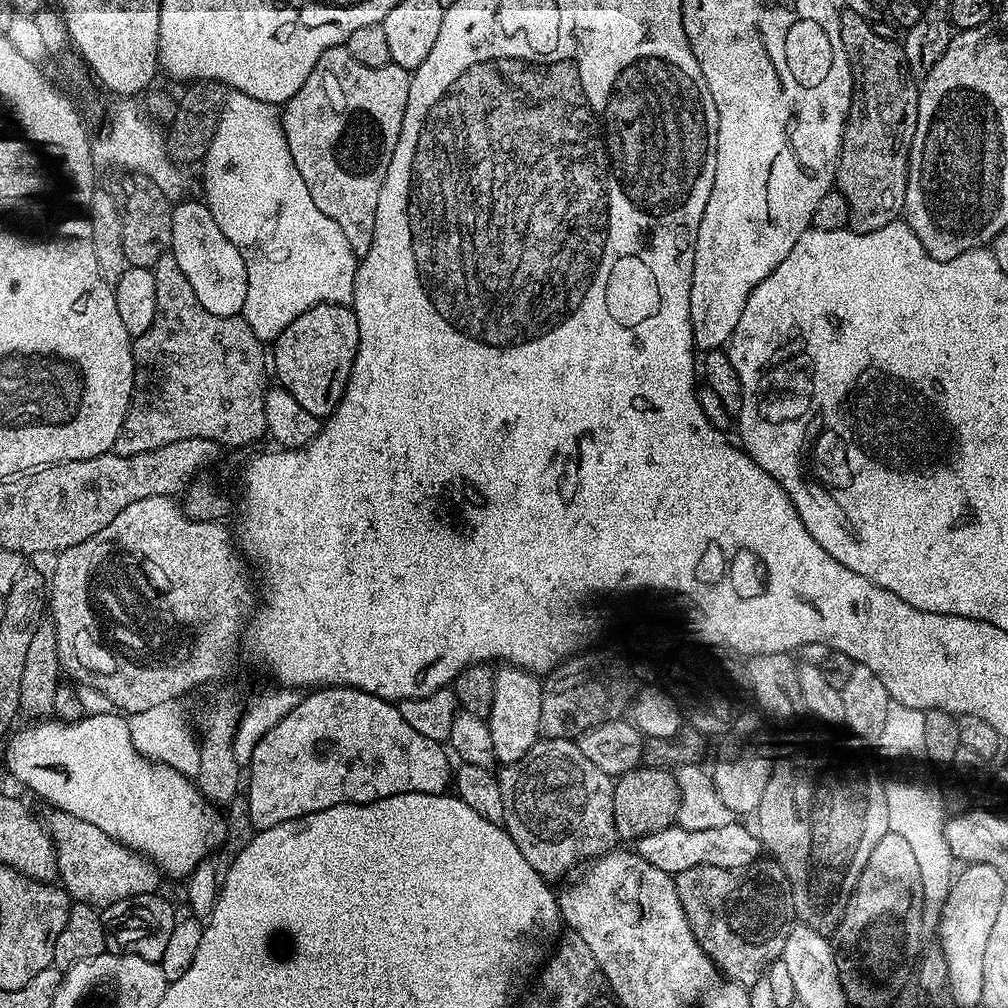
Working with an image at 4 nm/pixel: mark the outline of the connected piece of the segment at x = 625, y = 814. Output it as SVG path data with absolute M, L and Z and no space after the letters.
M641 766L630 770L614 784L614 822L617 837L621 841L635 842L651 832L673 827L676 824L679 801L676 777L669 769Z

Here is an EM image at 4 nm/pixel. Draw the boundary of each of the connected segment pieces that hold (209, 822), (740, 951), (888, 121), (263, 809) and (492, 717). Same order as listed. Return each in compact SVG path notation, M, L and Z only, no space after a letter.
M112 712L110 714L95 715L93 717L84 715L78 722L64 723L62 720L55 718L44 718L39 722L32 722L29 728L20 728L12 736L12 741L8 744L8 749L4 752L4 760L8 763L8 772L20 784L25 784L30 791L36 796L41 796L44 800L52 803L53 809L74 814L74 818L82 818L82 822L90 822L90 826L98 826L98 830L102 830L102 834L110 834L110 838L114 838L118 842L122 842L127 848L132 848L135 852L141 852L143 856L147 856L149 860L156 863L156 867L160 869L165 877L180 876L187 878L199 864L205 863L208 851L215 849L221 843L222 837L225 835L225 817L203 796L205 793L199 787L195 788L191 784L189 777L183 772L173 772L164 764L158 764L148 760L137 752L134 742L130 738L130 730L128 729L128 720L123 715Z
M764 858L749 868L690 866L690 870L675 873L678 899L698 946L713 960L724 979L733 984L751 986L761 979L771 964L780 959L786 946L786 934L792 929L796 916L792 887L782 866L772 868L775 862Z
M844 10L840 13L840 29L842 30L842 46L846 46L846 58L852 67L852 105L848 111L848 122L844 125L844 133L842 134L842 146L840 147L840 157L838 158L838 166L836 167L835 191L842 194L842 198L846 198L846 206L850 206L850 216L848 218L848 227L853 232L873 232L874 230L884 230L886 226L897 223L901 219L904 211L904 199L906 198L906 182L908 181L908 155L912 149L914 142L914 130L918 126L918 98L920 90L917 81L914 79L912 71L908 69L908 63L904 57L903 47L899 43L896 44L892 38L878 34L874 27L873 21L862 18L859 14L854 14Z
M357 688L309 691L298 706L294 706L294 710L290 710L290 714L286 714L286 718L282 718L282 722L278 722L278 726L254 746L252 762L246 768L250 820L259 830L339 804L369 804L381 796L407 792L447 793L453 783L454 764L448 761L449 753L446 748L444 753L444 748L441 741L425 738L410 727L393 701L366 694Z
M512 665L499 668L494 674L494 702L491 703L491 714L486 719L491 726L496 761L503 766L520 761L540 739L544 686L542 682L538 682L539 677L535 673L523 668L515 668Z

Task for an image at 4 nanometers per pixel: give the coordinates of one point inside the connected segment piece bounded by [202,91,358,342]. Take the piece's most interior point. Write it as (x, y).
(296, 258)

